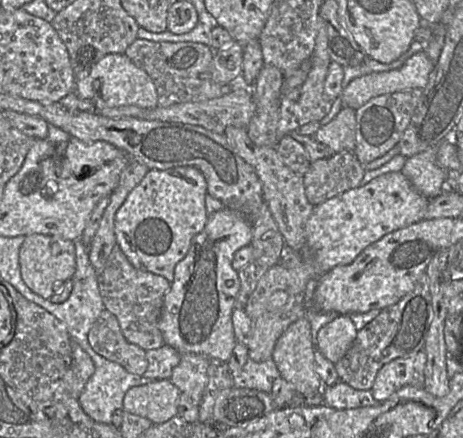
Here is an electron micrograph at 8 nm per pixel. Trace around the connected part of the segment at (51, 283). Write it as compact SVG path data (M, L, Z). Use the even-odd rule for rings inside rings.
M45 234L27 235L19 250L20 273L25 284L37 295L50 299L63 283L71 280L76 270L75 243Z

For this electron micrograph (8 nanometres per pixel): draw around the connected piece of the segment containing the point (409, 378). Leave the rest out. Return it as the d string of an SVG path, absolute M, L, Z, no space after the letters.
M421 350L414 355L400 357L385 364L378 371L371 388L373 397L384 402L404 386L424 388L426 362L427 355Z

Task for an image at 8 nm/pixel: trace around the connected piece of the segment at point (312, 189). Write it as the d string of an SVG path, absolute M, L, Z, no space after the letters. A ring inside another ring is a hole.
M342 152L310 164L304 174L308 201L317 206L345 191L361 186L366 170L354 152Z

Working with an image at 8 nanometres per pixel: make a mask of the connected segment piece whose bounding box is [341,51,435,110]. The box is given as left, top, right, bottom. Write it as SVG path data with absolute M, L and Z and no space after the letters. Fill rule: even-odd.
M425 51L413 54L398 69L373 72L353 79L342 91L344 107L354 110L369 100L399 91L424 89L435 64Z

